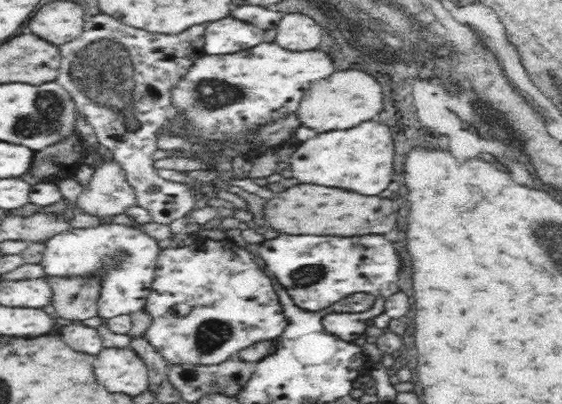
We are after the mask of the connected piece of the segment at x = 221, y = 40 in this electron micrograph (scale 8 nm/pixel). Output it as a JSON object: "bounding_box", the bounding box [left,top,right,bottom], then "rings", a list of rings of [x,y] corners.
{"bounding_box":[203,18,264,56],"rings":[[[224,18],[206,26],[206,46],[203,52],[218,56],[248,50],[262,42],[262,34],[264,32],[252,24]]]}

